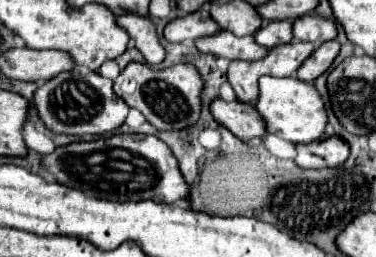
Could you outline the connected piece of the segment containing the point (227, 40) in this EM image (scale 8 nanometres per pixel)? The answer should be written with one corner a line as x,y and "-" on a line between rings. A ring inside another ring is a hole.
228,31
220,33
220,37
204,37
196,41
196,47
202,53
210,53
214,57
226,57
230,61
244,59
244,61
256,61
266,57
268,49
260,47
252,37
236,37

